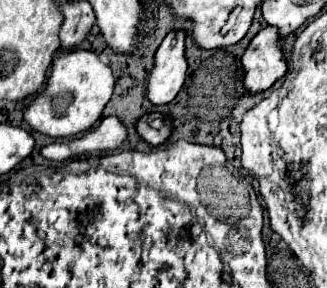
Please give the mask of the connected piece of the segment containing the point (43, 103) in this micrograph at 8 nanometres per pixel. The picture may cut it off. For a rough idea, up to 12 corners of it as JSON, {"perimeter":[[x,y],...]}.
{"perimeter":[[92,51],[52,63],[24,111],[32,129],[74,137],[114,93],[112,69]]}

